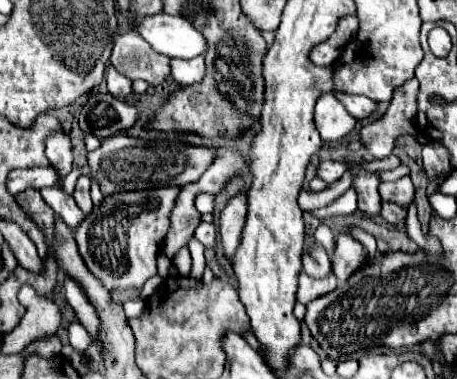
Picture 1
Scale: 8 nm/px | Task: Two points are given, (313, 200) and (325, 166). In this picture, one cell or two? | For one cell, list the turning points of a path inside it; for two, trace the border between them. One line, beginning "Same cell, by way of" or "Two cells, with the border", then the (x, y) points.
Two cells, with the border (329, 184), (340, 179), (340, 177), (342, 177), (342, 175), (347, 170), (349, 170), (349, 168)

